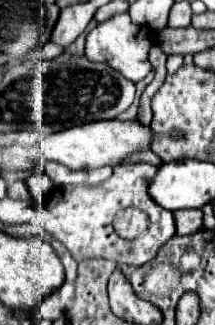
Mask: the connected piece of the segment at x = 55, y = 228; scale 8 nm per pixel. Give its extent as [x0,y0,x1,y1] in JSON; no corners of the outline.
[47,163,175,265]

